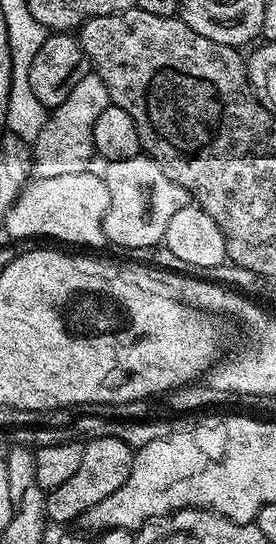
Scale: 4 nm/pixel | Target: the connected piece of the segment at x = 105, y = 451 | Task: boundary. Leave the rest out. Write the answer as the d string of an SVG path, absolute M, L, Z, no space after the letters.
M93 438L83 445L83 454L81 461L76 464L76 470L69 479L65 479L56 489L50 490L45 497L45 513L48 518L55 521L63 521L66 517L82 515L86 513L89 507L101 503L125 479L129 479L129 471L135 462L135 453L133 449L117 438Z

